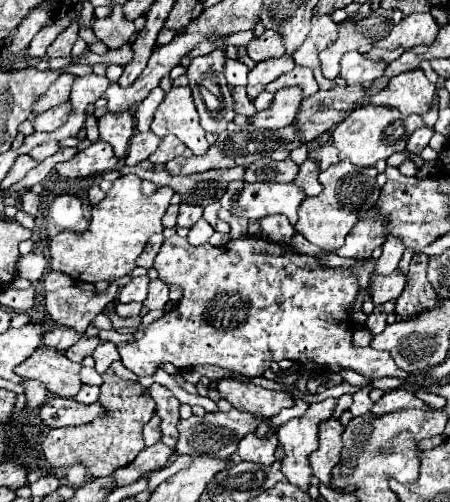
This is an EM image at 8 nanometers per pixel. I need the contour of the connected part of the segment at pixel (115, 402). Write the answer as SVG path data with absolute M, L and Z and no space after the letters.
M110 375L100 385L98 403L102 405L104 411L92 423L48 431L46 439L42 441L42 451L52 467L60 469L80 463L86 467L90 477L108 477L114 469L128 465L144 449L142 427L150 421L156 409L156 403L150 397L148 389L144 389L136 381L116 379Z

